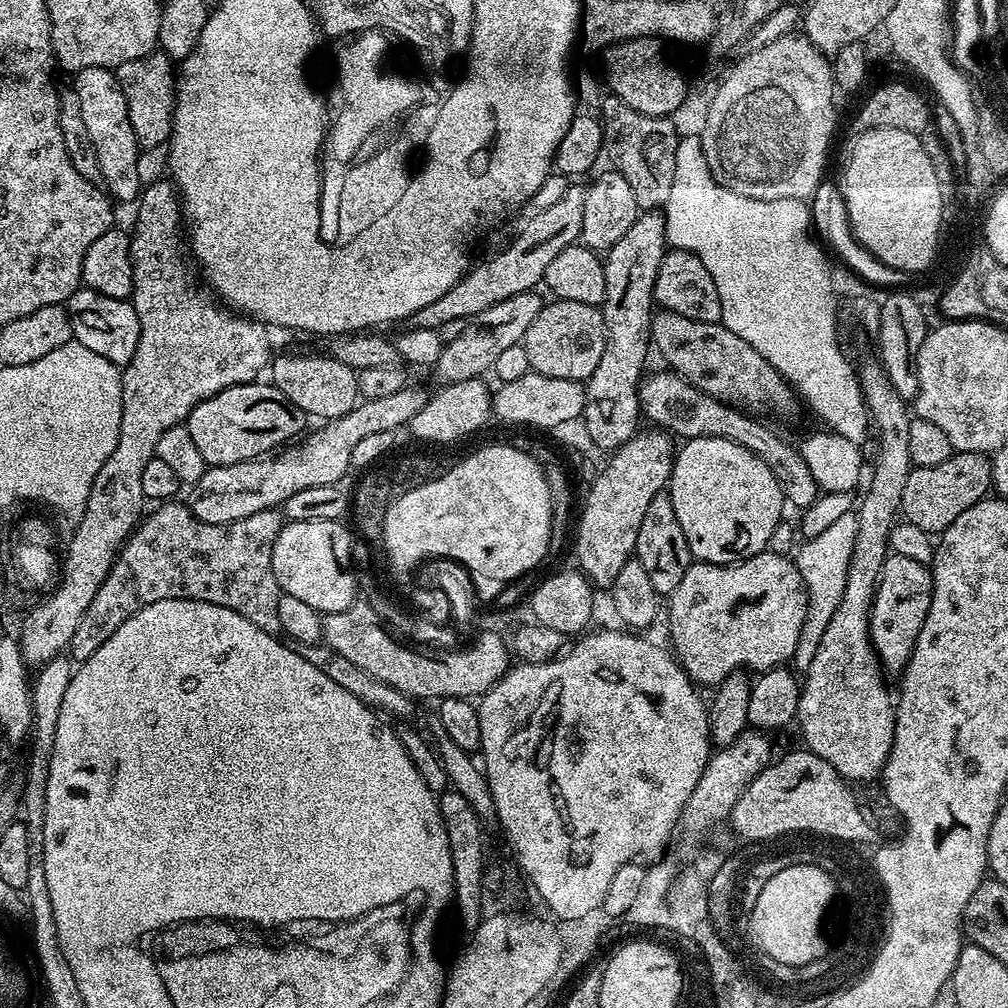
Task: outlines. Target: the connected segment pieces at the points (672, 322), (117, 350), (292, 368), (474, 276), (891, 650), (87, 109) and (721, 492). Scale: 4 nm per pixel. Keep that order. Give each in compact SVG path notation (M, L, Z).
M661 309L653 313L651 334L653 347L658 348L667 365L715 400L733 406L752 406L751 411L756 414L764 414L760 412L767 408L780 416L795 410L798 396L792 385L758 350L724 324L702 322Z
M81 286L66 301L66 307L75 343L86 346L86 350L94 350L94 354L102 354L102 358L114 365L123 366L131 362L140 338L140 319L131 299L110 298Z
M330 354L324 356L280 356L277 355L270 364L270 382L294 406L298 406L310 418L316 416L320 422L337 420L342 414L350 414L360 403L362 397L356 381L356 369L338 362Z
M576 184L569 188L562 196L561 201L554 202L553 206L539 209L517 234L516 238L504 250L482 261L478 266L473 265L463 278L450 291L416 311L409 317L412 328L434 329L439 331L446 322L462 319L469 320L482 310L498 302L512 298L514 294L533 291L541 285L547 266L554 260L555 255L566 246L575 243L582 226L583 207L585 206L585 189Z
M889 554L880 571L880 580L876 583L872 617L868 623L868 627L872 629L872 645L876 648L881 665L889 673L903 673L914 650L914 642L918 642L922 622L926 622L931 601L932 574L929 565L914 562L914 558Z
M84 68L75 73L76 92L74 99L82 105L82 118L86 121L86 130L90 133L90 142L94 142L94 154L98 158L98 166L102 170L102 178L106 185L106 191L113 201L135 201L142 191L140 184L140 155L142 149L136 135L134 126L128 121L128 107L126 106L126 94L122 94L122 86L116 81L116 74L110 68Z
M699 436L683 446L672 462L670 495L693 557L701 564L736 564L765 551L786 509L770 466L746 446L726 438Z

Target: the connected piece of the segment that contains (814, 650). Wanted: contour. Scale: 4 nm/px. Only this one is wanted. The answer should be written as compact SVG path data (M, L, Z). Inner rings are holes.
M850 511L842 514L842 518L834 518L834 522L818 534L818 538L804 540L795 549L794 563L804 583L804 591L808 593L806 622L802 626L802 634L798 634L798 646L790 661L797 675L803 676L808 672L814 655L818 654L818 642L822 642L822 634L826 634L826 626L842 602L842 594L846 590L846 570L850 570L850 554L854 554L856 538L858 522L855 511Z

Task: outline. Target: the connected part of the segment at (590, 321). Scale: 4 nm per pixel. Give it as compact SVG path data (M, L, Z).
M553 299L545 303L538 318L530 322L530 330L526 330L522 343L530 357L533 372L552 378L586 382L598 367L606 346L603 311L597 305L586 302Z

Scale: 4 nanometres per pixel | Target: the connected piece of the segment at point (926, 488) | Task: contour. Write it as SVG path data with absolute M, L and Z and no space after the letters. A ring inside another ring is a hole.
M953 451L952 456L946 458L946 462L938 462L938 466L913 467L902 490L900 512L903 519L914 526L922 526L929 534L939 534L946 531L958 514L985 499L991 488L992 461L985 453Z

